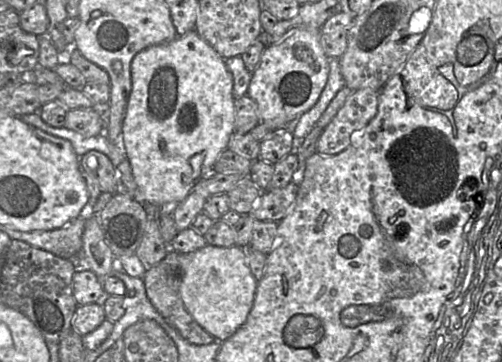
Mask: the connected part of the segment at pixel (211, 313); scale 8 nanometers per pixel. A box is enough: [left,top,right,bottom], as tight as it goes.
[179,244,258,341]

